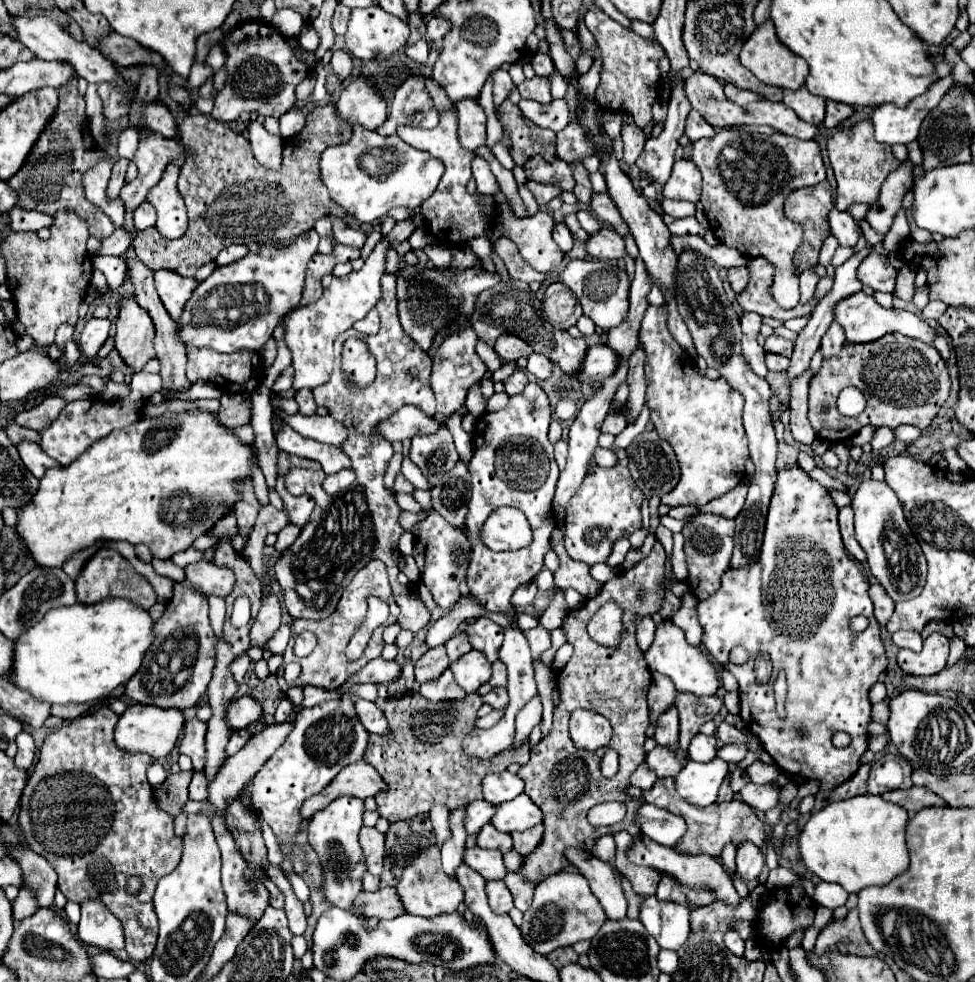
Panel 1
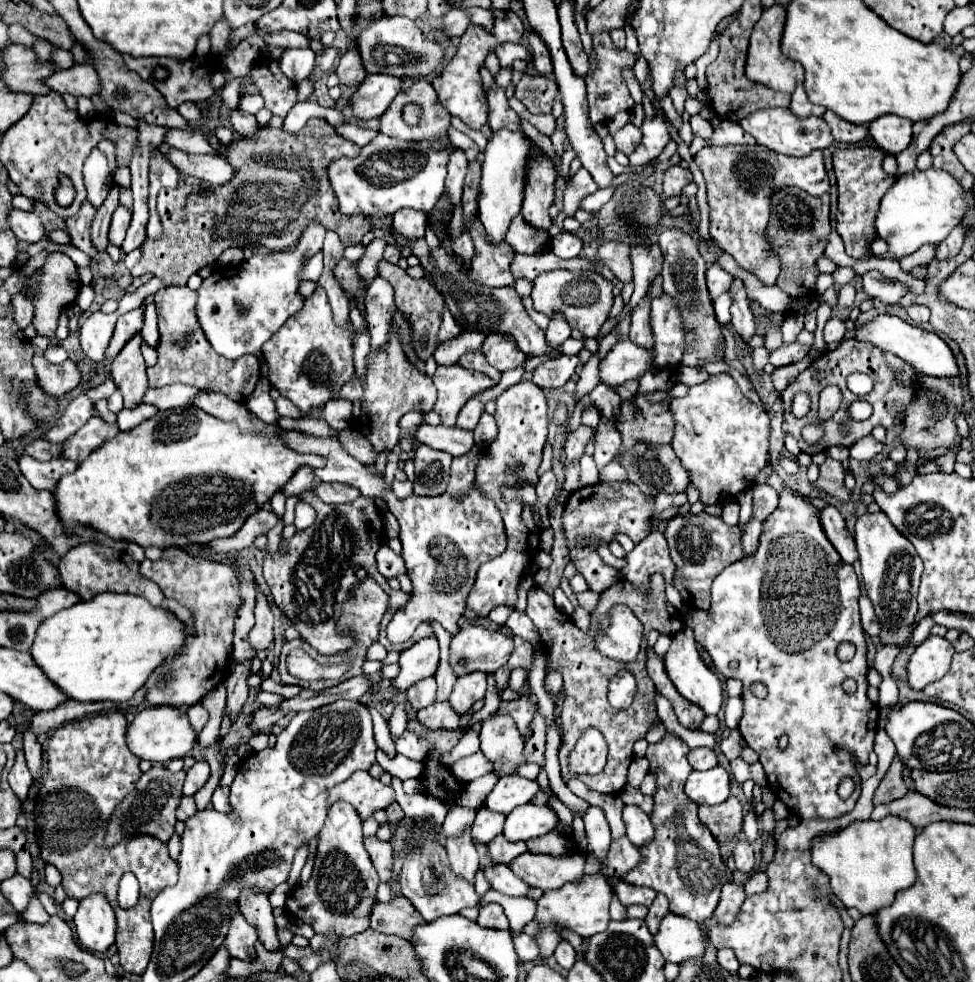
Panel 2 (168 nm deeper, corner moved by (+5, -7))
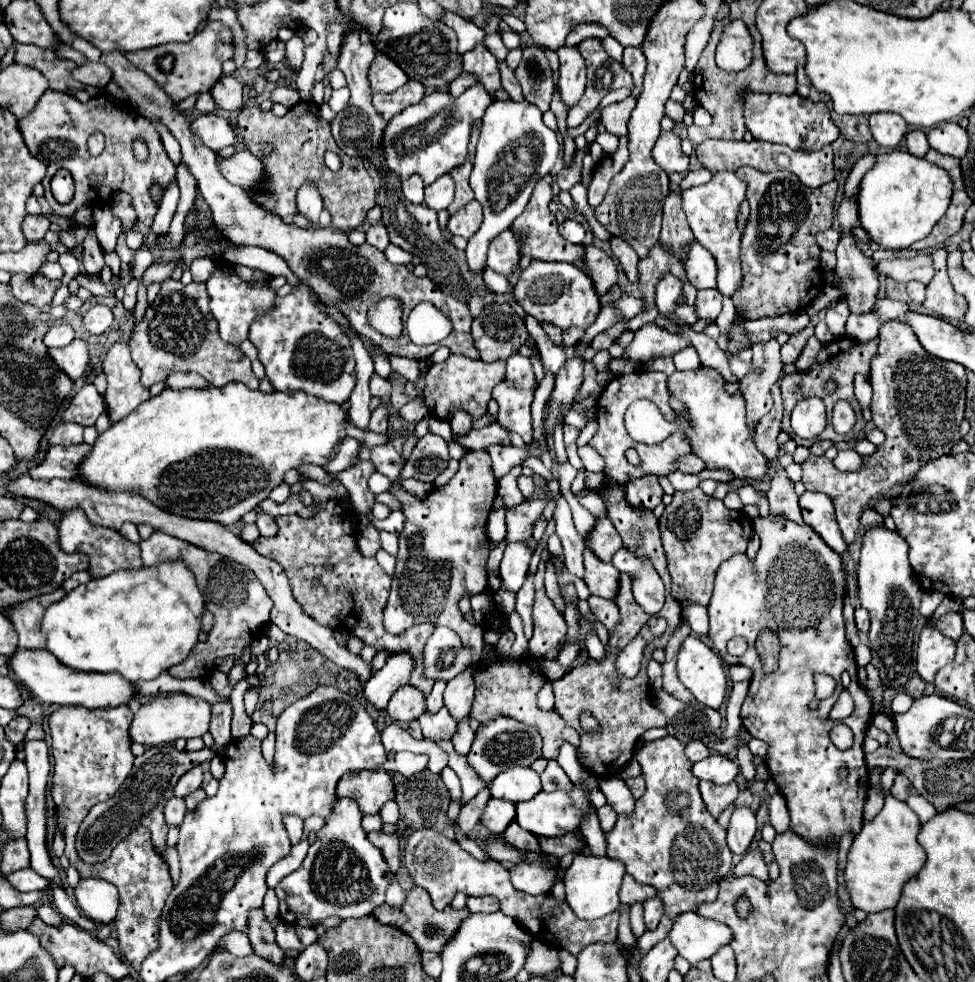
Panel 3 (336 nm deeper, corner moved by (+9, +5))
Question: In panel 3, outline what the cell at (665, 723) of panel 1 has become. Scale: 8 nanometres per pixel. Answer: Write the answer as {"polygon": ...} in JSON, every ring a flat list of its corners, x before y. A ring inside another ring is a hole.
{"polygon":[[674,736,646,742,642,748,636,750,636,760,642,766,642,774,646,778,646,792,642,798,636,800,634,812,630,816,618,816,614,828,606,834,606,856,622,860,626,864,626,872,634,876,634,880,654,886,658,898,664,904,664,916,658,928,654,932,646,930,638,938,638,956,642,956,642,952,648,952,654,944,658,944,658,940,664,940,668,936,674,916,694,912,698,904,716,900,718,884,728,876,732,868,732,852,726,846,726,830,716,822,714,816,710,816,710,812,706,812,706,806,702,804,698,778,694,778,690,772,692,762,684,756,682,742,678,742]]}

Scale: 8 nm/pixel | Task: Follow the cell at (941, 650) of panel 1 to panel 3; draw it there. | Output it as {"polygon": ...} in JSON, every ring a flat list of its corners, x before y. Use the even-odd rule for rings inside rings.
{"polygon":[[924,626,916,648,916,670,922,676,922,680,934,682,936,672,954,660,954,652,954,640,946,638,932,626]]}

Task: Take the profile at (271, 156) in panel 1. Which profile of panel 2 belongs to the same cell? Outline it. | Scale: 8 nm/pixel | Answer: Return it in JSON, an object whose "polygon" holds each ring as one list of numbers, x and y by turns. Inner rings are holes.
{"polygon":[[232,112,230,114,230,122,232,122,232,128,234,132,238,132,240,136,246,136,246,138,254,138,256,132,258,132,258,122,252,114,246,114,246,112]]}

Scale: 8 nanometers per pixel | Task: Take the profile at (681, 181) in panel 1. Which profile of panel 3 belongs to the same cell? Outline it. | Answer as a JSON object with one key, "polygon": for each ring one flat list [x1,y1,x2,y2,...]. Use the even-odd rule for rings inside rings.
{"polygon":[[662,132,656,146,654,146,654,160,666,172,686,172,688,170,688,156,680,148,680,136,676,132]]}

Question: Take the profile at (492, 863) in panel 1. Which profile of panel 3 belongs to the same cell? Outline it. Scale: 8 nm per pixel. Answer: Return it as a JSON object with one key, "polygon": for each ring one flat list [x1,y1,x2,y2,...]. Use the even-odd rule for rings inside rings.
{"polygon":[[520,862,510,870,510,878,516,890,526,894,546,894,554,886,556,866,550,862]]}

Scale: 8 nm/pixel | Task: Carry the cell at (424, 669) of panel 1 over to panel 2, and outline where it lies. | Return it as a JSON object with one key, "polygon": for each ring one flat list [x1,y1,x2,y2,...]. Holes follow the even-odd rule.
{"polygon":[[428,676,426,680,418,680,418,684,412,684,408,690,408,704,414,706,414,710,426,708,436,700,436,680,434,676]]}

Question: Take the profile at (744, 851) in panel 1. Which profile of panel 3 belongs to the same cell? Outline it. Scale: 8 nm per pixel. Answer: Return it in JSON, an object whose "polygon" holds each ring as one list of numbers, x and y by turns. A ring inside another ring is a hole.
{"polygon":[[740,806,734,810,728,824,728,848,734,854,746,854,752,838,756,834,756,816,748,806]]}

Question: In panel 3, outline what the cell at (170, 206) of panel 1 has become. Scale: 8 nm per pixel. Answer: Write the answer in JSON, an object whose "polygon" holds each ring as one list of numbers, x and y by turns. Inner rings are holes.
{"polygon":[[46,90,46,94,42,94,40,102,36,104,36,108,20,120,20,132,26,140,28,150,34,152,34,156,48,166,48,174,42,180,42,186,46,190,46,200,52,206,54,214,64,218,74,218,74,212,82,204,96,204,96,202,108,204,116,194,128,192,132,196,132,208,136,210,136,218,144,226,152,226,152,220,158,212,158,204,154,204,154,198,150,196,150,188,158,184,162,190,166,190,168,184,176,178,176,166,164,152,160,134,152,126,152,122,140,116,138,112,134,114,132,108,128,108,124,102,116,100,114,96,100,94,94,96,88,104,82,104,70,94],[94,132,102,132,106,138,106,148,100,156,92,156,86,146,86,140],[134,138,144,138,150,148,150,156,146,164,138,162,132,154],[60,168,68,170,76,184,76,194,70,204,58,204,50,192,50,180]]}

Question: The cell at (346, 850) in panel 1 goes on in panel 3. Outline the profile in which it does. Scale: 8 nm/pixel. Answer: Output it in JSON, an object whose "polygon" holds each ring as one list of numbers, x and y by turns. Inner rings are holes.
{"polygon":[[338,798,326,826,318,832,314,844,310,844,308,856,302,866,284,876,274,888,280,902,280,916,284,922,294,924,300,916,318,924,330,916,364,918,372,914,384,902,386,888,394,880,382,852,370,844,362,830,362,812,354,798]]}

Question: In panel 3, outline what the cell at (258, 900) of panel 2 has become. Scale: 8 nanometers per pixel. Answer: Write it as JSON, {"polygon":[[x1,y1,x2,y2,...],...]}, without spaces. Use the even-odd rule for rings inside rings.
{"polygon":[[262,908,250,912,250,930,248,932,250,932,248,938,250,938,250,944,252,944,256,956,260,956,260,958,264,958,272,964,282,964,284,962,286,954,278,948,278,944,274,940,274,928,264,918]]}

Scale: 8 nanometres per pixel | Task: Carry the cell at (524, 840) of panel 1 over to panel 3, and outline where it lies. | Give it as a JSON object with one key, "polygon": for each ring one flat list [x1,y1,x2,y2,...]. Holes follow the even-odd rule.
{"polygon":[[564,834,558,838,540,838,540,844,544,854,556,856,556,858,562,858,564,854,570,854,570,852,584,850,584,842,574,834]]}

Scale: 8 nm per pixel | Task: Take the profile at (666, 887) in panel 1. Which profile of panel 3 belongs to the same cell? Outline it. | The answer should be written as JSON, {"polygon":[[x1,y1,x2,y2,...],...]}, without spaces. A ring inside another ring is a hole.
{"polygon":[[650,898,644,902,644,920,646,920,648,930,656,930,662,914,664,914,664,908,658,898]]}

